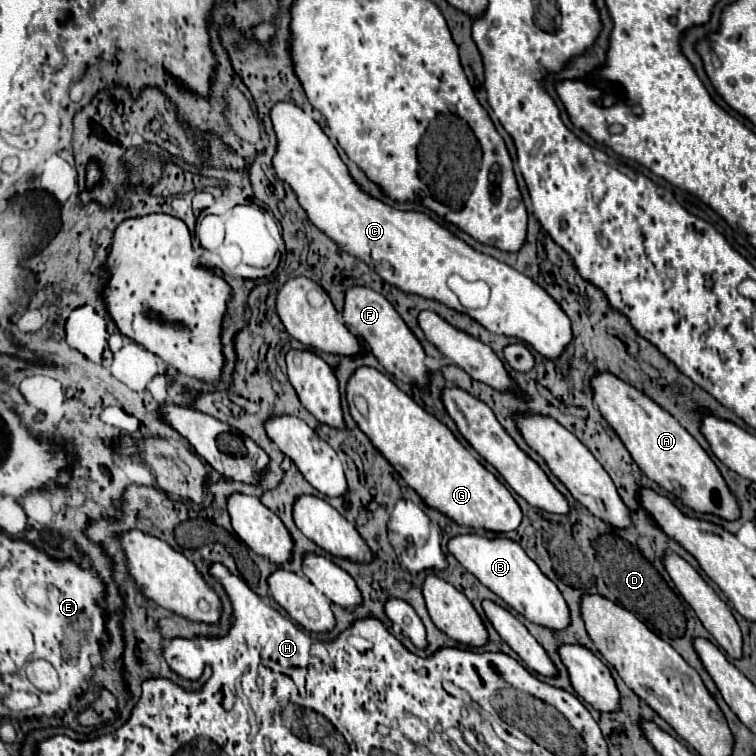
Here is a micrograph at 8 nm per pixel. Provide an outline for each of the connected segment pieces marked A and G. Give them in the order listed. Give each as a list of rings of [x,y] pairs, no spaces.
[[[609,372],[593,374],[591,386],[593,402],[601,410],[601,416],[609,422],[609,426],[629,450],[631,458],[651,480],[675,494],[695,512],[711,512],[727,520],[735,520],[739,516],[737,500],[729,492],[713,460],[667,410],[663,410],[635,386],[629,386],[625,380]]]
[[[359,366],[347,380],[345,398],[349,414],[363,434],[427,506],[471,528],[509,532],[519,526],[521,508],[497,476],[479,464],[445,424],[401,392],[383,372]]]

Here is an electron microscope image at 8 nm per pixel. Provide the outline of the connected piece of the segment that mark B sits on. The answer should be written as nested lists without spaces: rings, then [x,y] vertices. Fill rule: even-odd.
[[[459,534],[447,542],[447,548],[465,570],[469,570],[483,586],[495,592],[505,604],[523,614],[527,620],[551,630],[563,630],[569,624],[569,608],[559,588],[537,568],[517,542],[505,536],[485,538],[479,534]]]

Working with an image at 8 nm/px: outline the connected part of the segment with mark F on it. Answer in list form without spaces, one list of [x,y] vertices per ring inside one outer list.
[[[351,286],[345,290],[345,304],[343,304],[343,322],[357,334],[363,336],[365,346],[369,352],[379,360],[379,364],[393,374],[401,382],[423,386],[427,382],[427,366],[423,364],[425,352],[413,332],[405,326],[397,310],[387,302],[385,296],[379,292],[365,288],[365,286]]]

